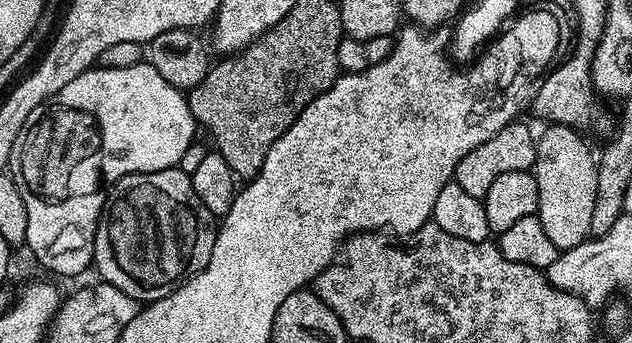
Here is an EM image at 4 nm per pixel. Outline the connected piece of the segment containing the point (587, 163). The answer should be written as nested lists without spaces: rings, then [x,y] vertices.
[[[550,123],[545,128],[536,139],[538,150],[533,167],[538,192],[537,217],[541,220],[545,232],[548,233],[549,240],[562,252],[586,241],[590,235],[594,201],[597,196],[597,158],[576,127]]]

